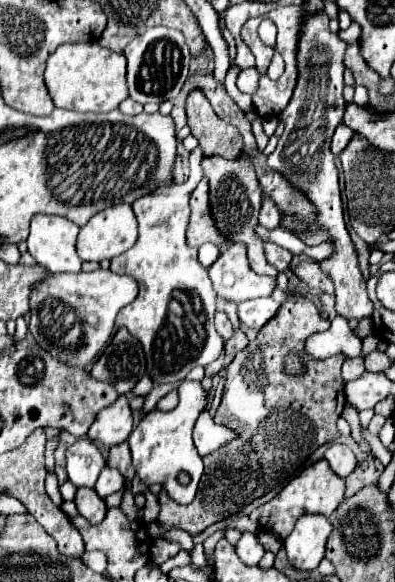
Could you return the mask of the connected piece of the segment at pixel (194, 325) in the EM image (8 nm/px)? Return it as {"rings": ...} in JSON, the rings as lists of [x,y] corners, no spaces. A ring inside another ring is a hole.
{"rings":[[[196,147],[190,155],[192,175],[184,183],[166,181],[152,193],[132,203],[138,219],[138,241],[132,249],[116,255],[110,269],[114,273],[132,275],[138,285],[138,297],[120,309],[116,325],[126,325],[128,331],[142,343],[146,353],[148,375],[154,383],[180,383],[194,367],[206,367],[220,357],[224,339],[214,329],[216,293],[208,279],[208,271],[198,263],[196,249],[186,243],[186,225],[190,217],[188,197],[202,179],[202,149]]]}

